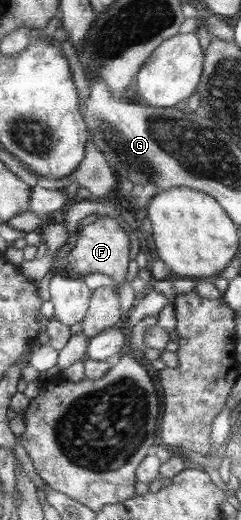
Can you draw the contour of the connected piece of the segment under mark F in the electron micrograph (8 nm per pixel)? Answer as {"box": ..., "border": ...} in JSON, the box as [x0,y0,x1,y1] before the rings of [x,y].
{"box":[67,215,129,285],"border":[[[107,215],[83,226],[79,238],[67,257],[69,268],[76,275],[88,275],[91,273],[105,273],[109,275],[117,285],[123,284],[127,277],[127,266],[129,265],[129,236],[128,229],[123,230],[116,219]]]}

